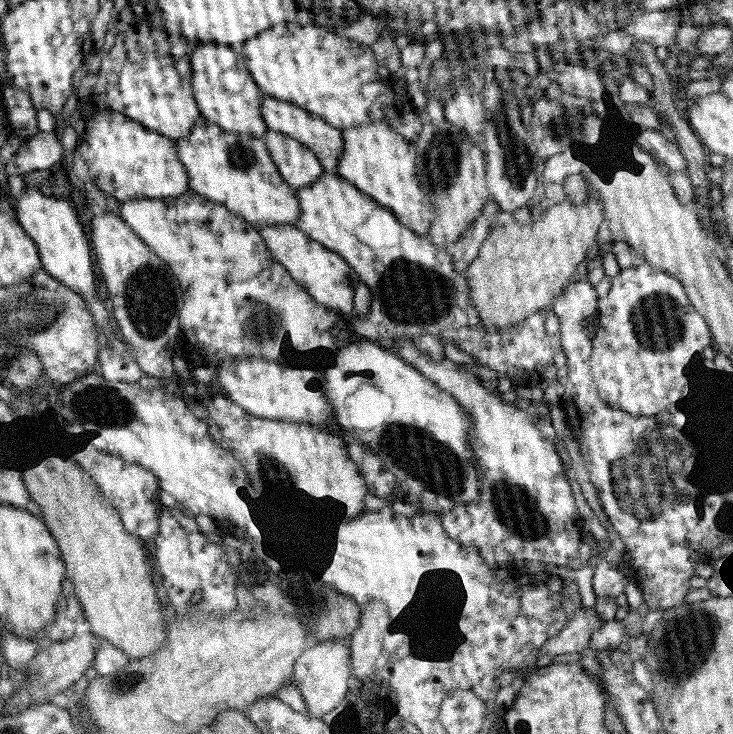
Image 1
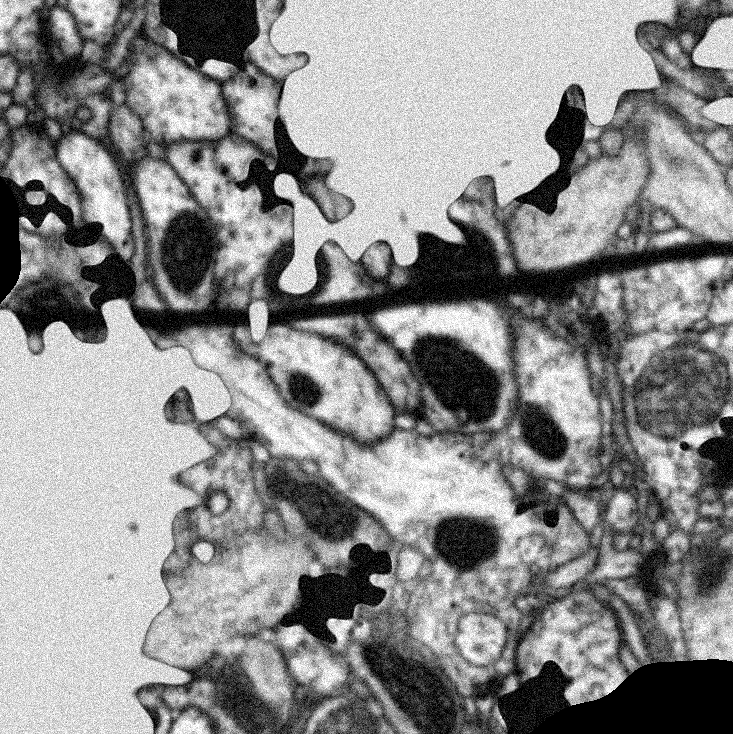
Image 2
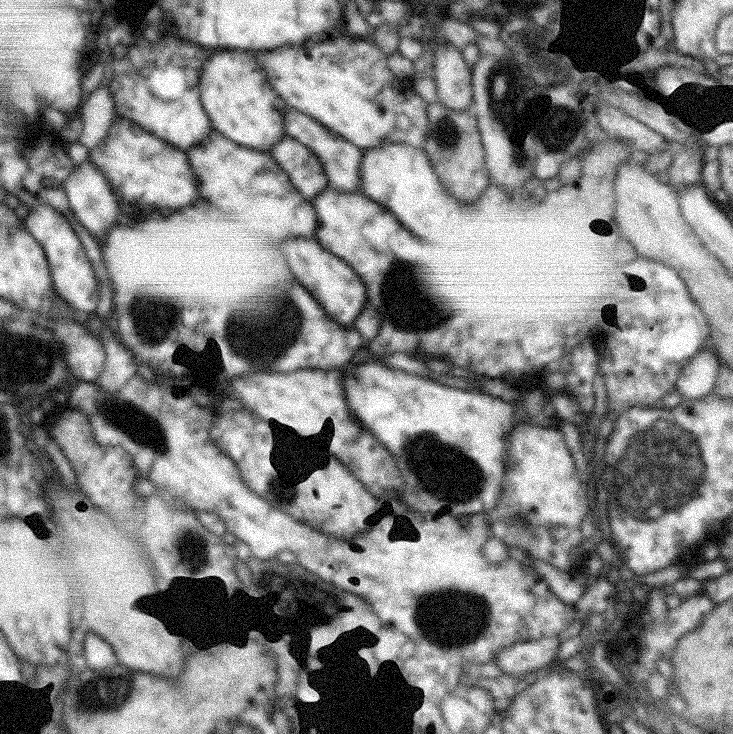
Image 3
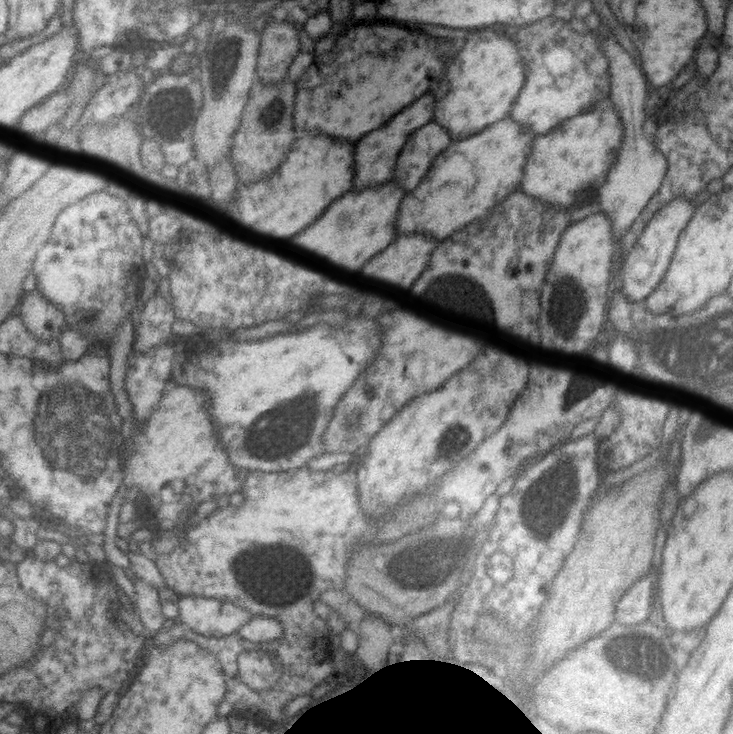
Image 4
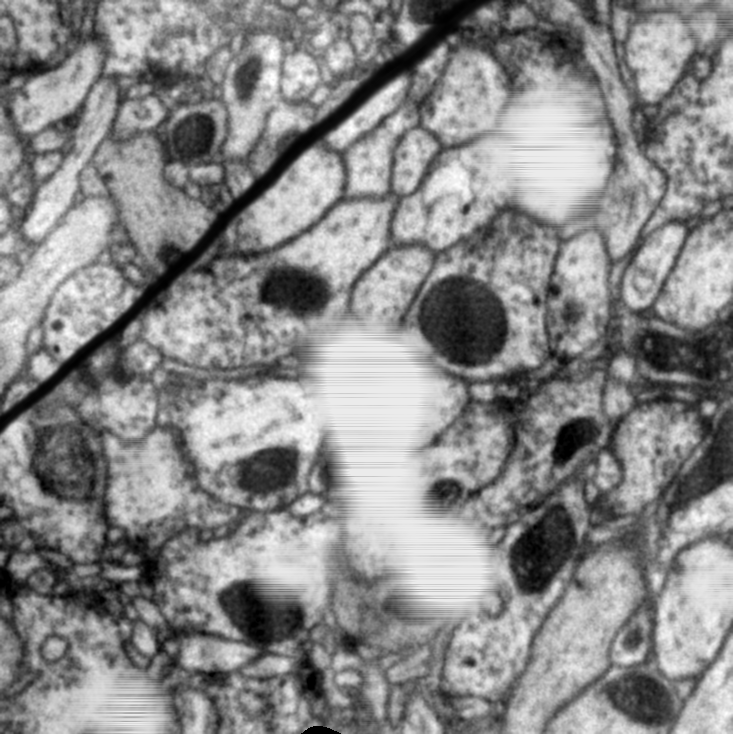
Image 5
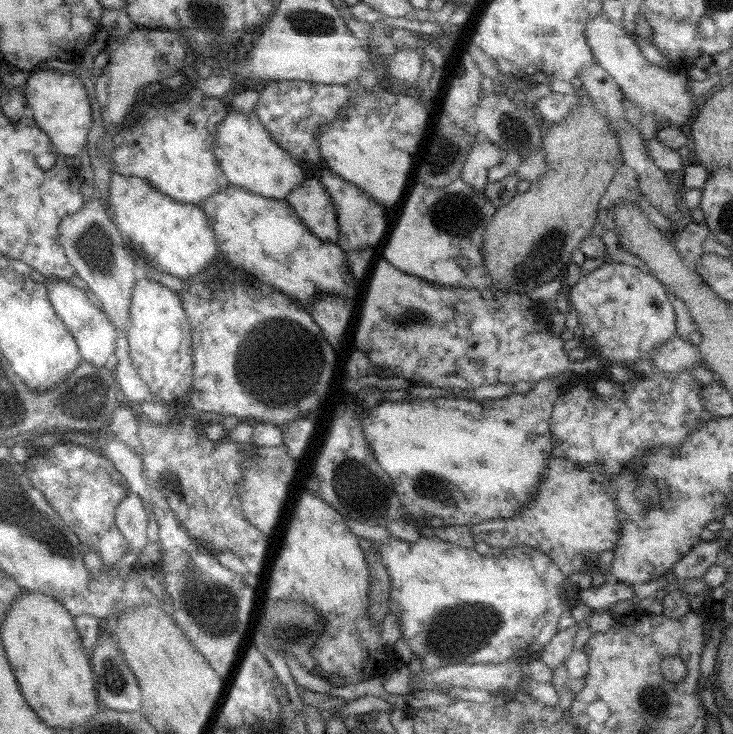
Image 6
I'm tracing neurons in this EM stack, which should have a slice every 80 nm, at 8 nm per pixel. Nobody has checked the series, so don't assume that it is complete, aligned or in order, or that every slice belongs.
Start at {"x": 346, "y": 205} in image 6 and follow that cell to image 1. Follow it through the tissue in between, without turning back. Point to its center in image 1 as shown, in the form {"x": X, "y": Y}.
{"x": 326, "y": 142}

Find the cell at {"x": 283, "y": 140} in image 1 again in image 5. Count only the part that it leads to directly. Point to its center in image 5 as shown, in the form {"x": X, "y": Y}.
{"x": 418, "y": 149}

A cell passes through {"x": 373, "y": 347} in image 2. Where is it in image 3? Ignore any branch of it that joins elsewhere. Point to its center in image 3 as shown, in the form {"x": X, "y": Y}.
{"x": 311, "y": 404}

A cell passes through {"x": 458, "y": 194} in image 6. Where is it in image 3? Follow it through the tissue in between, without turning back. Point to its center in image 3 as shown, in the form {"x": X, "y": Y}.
{"x": 397, "y": 176}

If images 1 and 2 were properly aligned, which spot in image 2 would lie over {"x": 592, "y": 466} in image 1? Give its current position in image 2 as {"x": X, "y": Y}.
{"x": 615, "y": 383}

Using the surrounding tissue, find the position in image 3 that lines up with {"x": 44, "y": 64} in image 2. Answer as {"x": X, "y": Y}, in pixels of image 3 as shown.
{"x": 3, "y": 135}

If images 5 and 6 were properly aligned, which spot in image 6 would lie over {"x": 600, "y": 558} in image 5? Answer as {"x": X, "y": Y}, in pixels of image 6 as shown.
{"x": 144, "y": 602}

